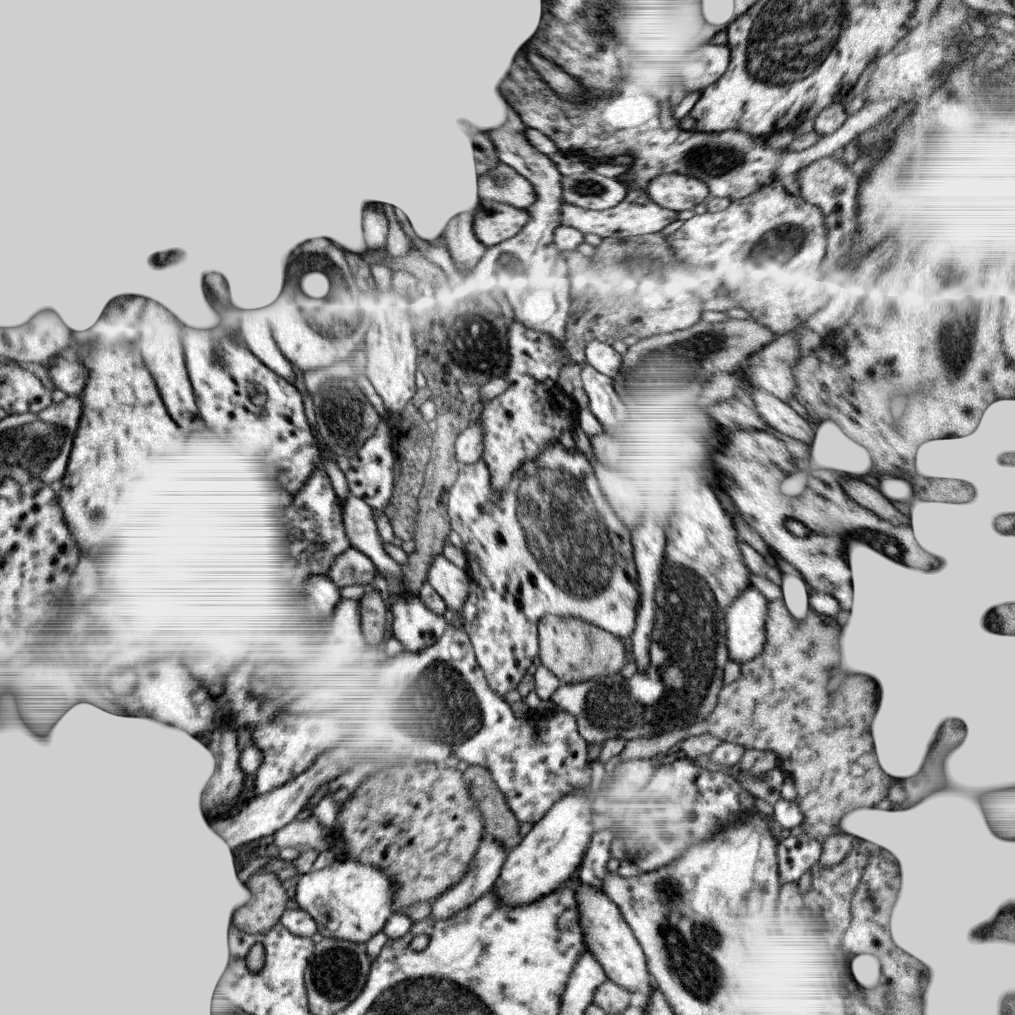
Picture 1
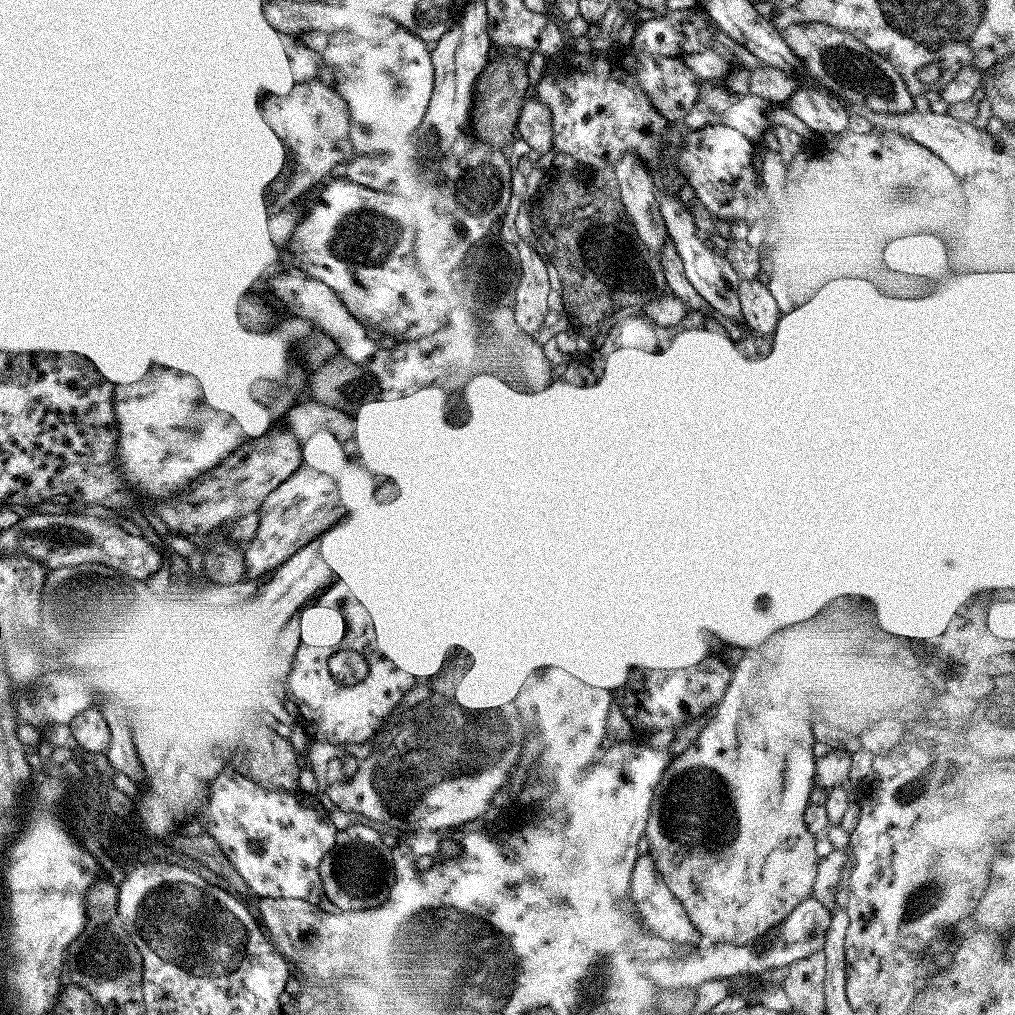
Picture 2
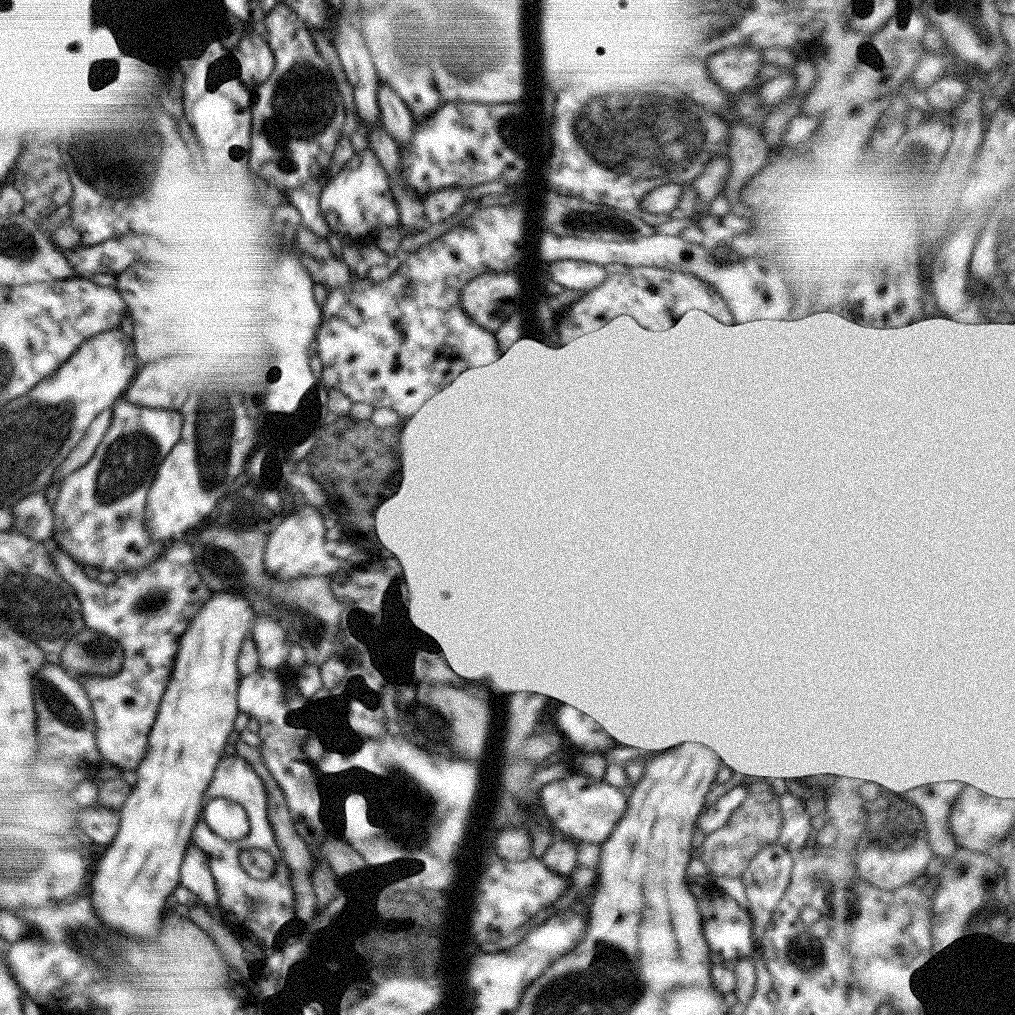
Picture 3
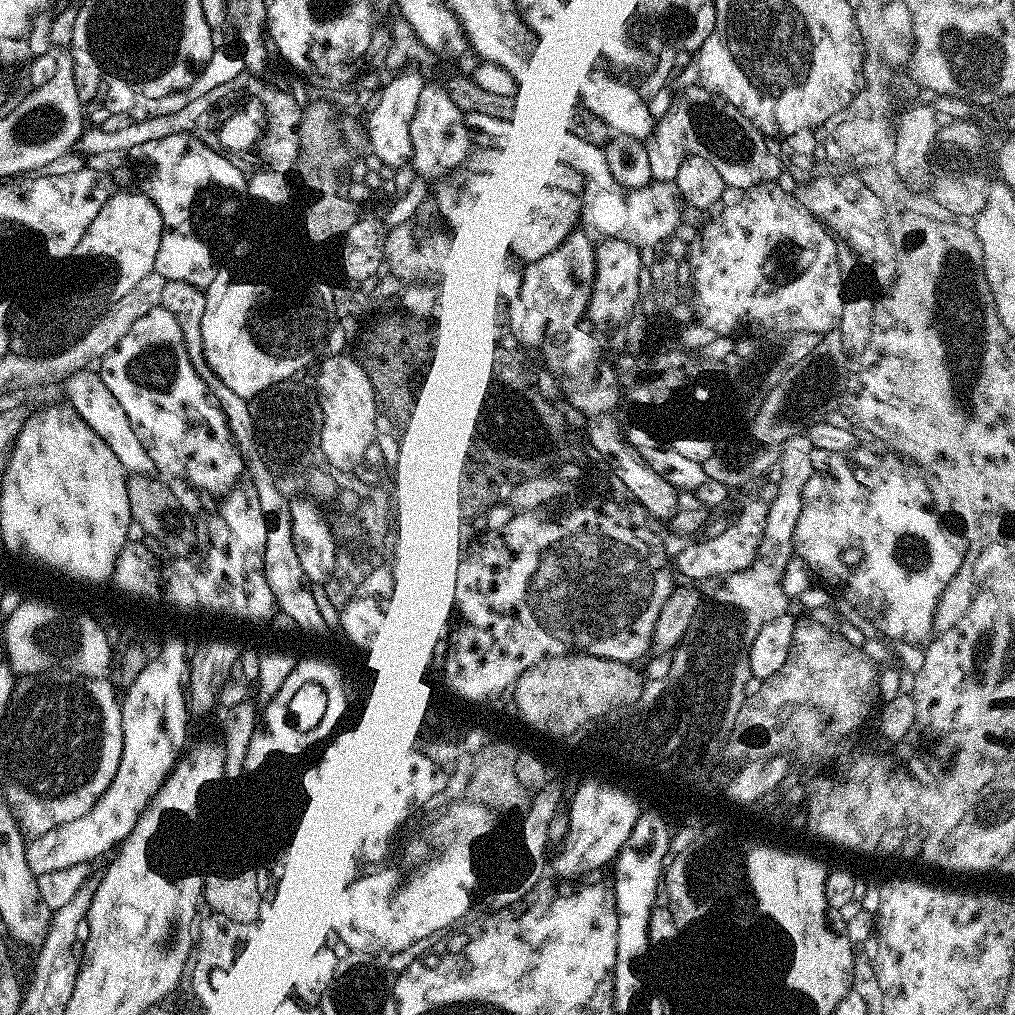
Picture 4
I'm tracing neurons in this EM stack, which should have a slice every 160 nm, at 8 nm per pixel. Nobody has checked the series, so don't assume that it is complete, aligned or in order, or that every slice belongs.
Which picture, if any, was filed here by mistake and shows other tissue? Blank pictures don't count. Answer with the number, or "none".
none

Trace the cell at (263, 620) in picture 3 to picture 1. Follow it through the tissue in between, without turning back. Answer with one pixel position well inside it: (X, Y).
(452, 585)

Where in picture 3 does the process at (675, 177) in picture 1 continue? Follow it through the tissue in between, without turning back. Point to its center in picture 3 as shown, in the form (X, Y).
(575, 275)

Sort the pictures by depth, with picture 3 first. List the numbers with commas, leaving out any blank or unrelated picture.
3, 2, 4, 1

